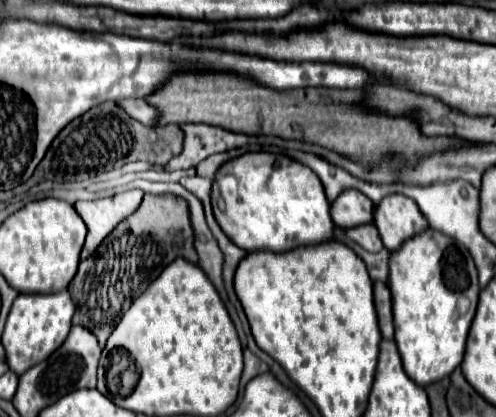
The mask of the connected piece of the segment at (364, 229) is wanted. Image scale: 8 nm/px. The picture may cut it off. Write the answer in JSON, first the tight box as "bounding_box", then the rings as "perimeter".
{"bounding_box":[344,225,384,253],"perimeter":[[[362,225],[360,229],[346,229],[344,233],[346,233],[348,239],[356,241],[360,247],[364,247],[370,253],[378,253],[378,251],[384,249],[380,233],[374,225]]]}

